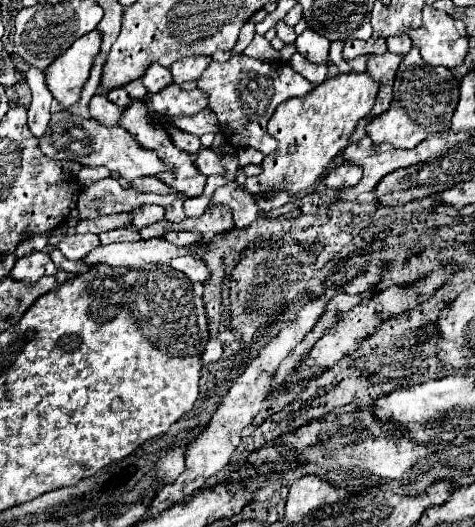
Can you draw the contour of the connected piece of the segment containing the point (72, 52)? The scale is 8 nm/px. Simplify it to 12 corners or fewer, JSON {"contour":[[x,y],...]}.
{"contour":[[101,35],[79,37],[47,67],[47,87],[65,109],[79,101]]}

